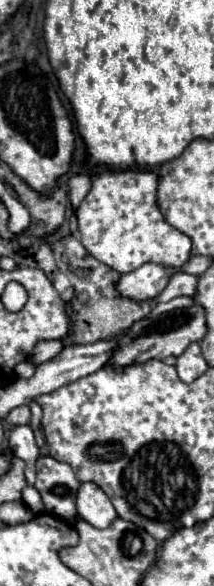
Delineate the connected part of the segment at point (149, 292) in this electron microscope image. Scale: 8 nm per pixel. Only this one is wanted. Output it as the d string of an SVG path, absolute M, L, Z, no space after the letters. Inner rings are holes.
M145 263L143 267L121 275L119 281L115 283L115 289L121 293L121 297L129 297L137 303L151 301L169 283L169 277L171 277L169 271L173 269L165 269L163 265Z

